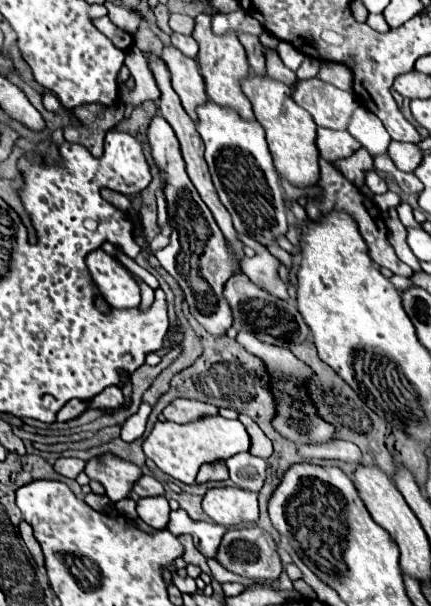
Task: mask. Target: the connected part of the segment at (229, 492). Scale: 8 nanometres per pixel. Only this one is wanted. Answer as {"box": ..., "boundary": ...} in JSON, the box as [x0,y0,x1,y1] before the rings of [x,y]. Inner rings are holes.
{"box":[203,486,259,526],"boundary":[[[235,486],[211,488],[203,498],[203,512],[221,526],[253,524],[259,518],[257,494]]]}

